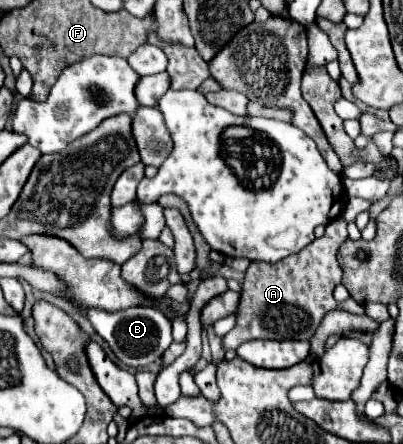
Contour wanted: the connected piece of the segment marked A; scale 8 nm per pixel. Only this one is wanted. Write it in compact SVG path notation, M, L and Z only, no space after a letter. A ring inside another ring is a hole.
M335 218L327 224L325 234L315 238L311 246L303 248L299 254L291 254L275 264L251 262L241 288L237 324L227 336L223 336L223 350L237 350L239 344L255 338L309 340L329 310L345 309L353 314L365 314L364 305L353 298L350 297L345 303L337 303L333 298L333 288L341 282L341 268L335 254L343 240L347 240L347 224L343 218Z

